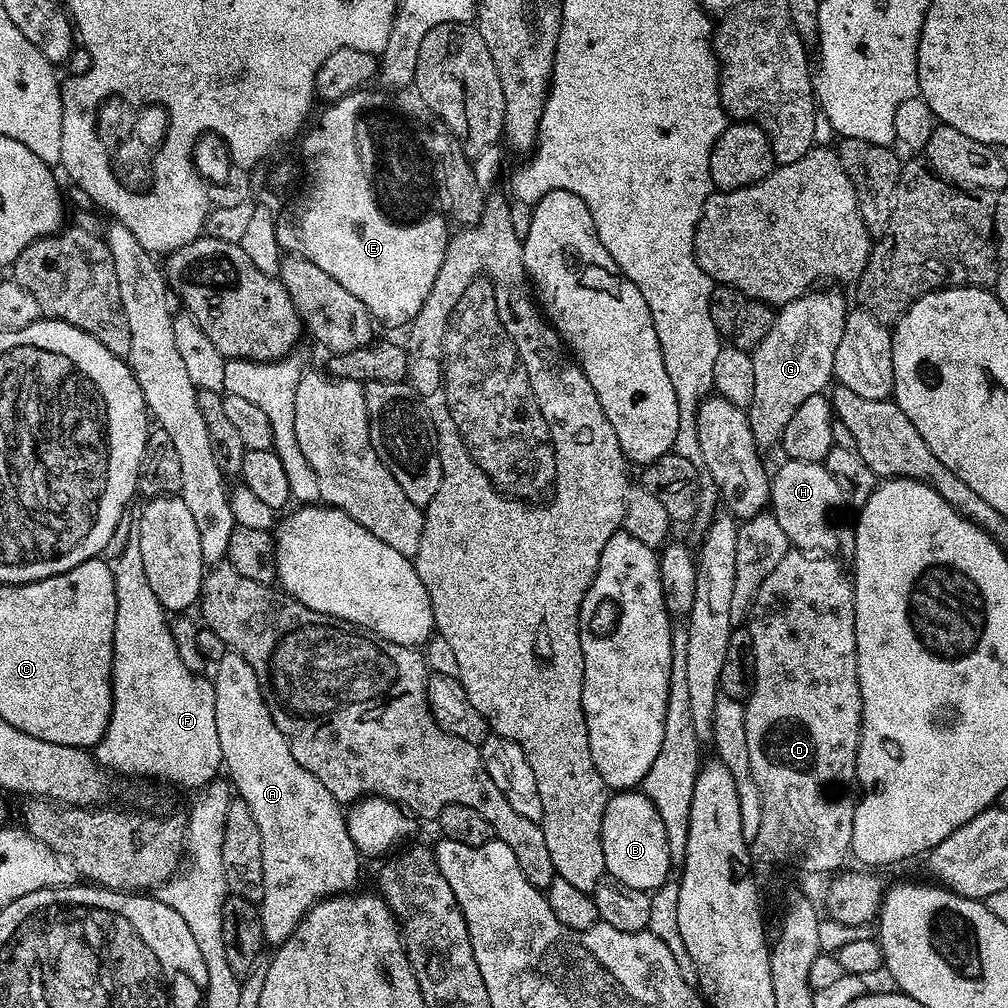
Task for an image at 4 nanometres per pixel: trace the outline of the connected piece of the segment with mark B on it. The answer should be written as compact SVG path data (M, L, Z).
M620 790L609 795L608 805L602 814L602 854L604 870L611 879L626 882L626 886L634 886L634 890L651 893L663 884L669 883L668 871L674 868L670 858L670 846L666 843L666 826L662 826L662 818L658 818L658 810L654 810L654 802L640 790Z

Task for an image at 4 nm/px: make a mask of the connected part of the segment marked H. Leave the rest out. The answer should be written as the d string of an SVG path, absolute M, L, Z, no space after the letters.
M785 459L785 464L777 472L771 473L772 499L770 501L770 511L774 518L778 518L778 523L782 525L782 531L786 533L789 545L793 549L803 550L809 554L832 554L840 544L840 536L836 533L836 528L832 523L840 516L842 509L842 497L838 482L830 478L830 470L824 468L823 463L814 461L798 461Z

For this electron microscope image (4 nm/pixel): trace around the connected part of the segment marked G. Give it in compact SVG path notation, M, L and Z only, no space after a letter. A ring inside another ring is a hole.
M810 291L783 305L776 312L770 334L766 334L752 352L754 398L746 406L746 411L754 442L761 450L776 448L787 423L802 402L823 393L833 383L834 354L838 354L838 342L842 342L842 330L850 308L844 305L838 293L820 291Z

